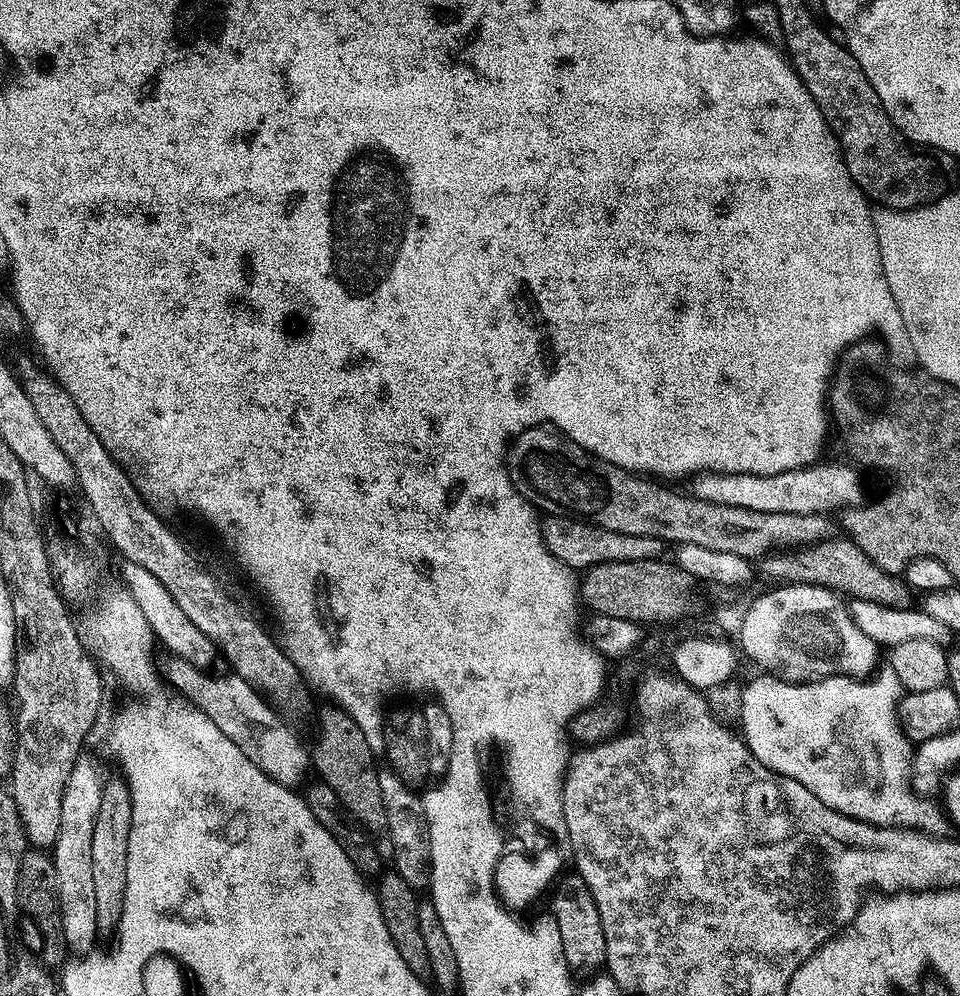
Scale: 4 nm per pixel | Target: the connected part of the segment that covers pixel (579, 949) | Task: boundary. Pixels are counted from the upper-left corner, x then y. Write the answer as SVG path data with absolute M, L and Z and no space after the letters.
M575 870L561 875L555 881L555 887L550 911L558 926L558 938L562 938L562 954L566 958L566 966L577 977L588 978L605 967L606 934L602 934L602 918L598 918L598 906L594 906L594 898L588 893L586 882Z

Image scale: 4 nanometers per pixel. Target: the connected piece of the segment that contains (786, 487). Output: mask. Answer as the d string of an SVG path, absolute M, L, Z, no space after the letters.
M813 462L807 468L795 468L769 476L741 472L698 472L691 477L690 492L702 502L714 502L766 514L828 514L831 513L831 508L855 505L860 496L857 469L846 468L842 464L820 463Z

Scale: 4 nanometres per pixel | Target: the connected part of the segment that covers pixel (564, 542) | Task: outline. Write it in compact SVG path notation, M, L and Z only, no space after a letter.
M549 515L542 524L544 545L548 548L548 555L555 560L561 560L569 569L587 570L600 563L612 562L642 562L653 560L661 554L661 541L652 536L642 534L618 534L614 530L593 528L578 520L569 520L559 516Z

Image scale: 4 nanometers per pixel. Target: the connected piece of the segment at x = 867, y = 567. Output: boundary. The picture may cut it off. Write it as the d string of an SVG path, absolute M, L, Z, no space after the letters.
M829 538L819 540L816 544L805 544L803 547L790 547L773 550L759 557L758 572L768 580L776 580L777 585L817 584L823 588L831 588L837 593L857 600L869 600L885 604L887 608L899 608L905 603L906 585L899 575L883 572L874 566L862 550L847 538Z

